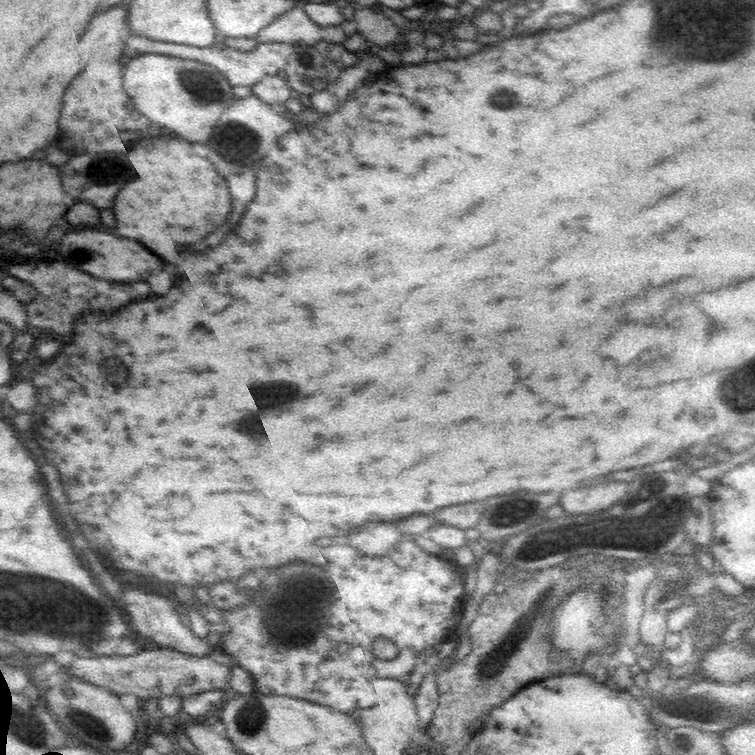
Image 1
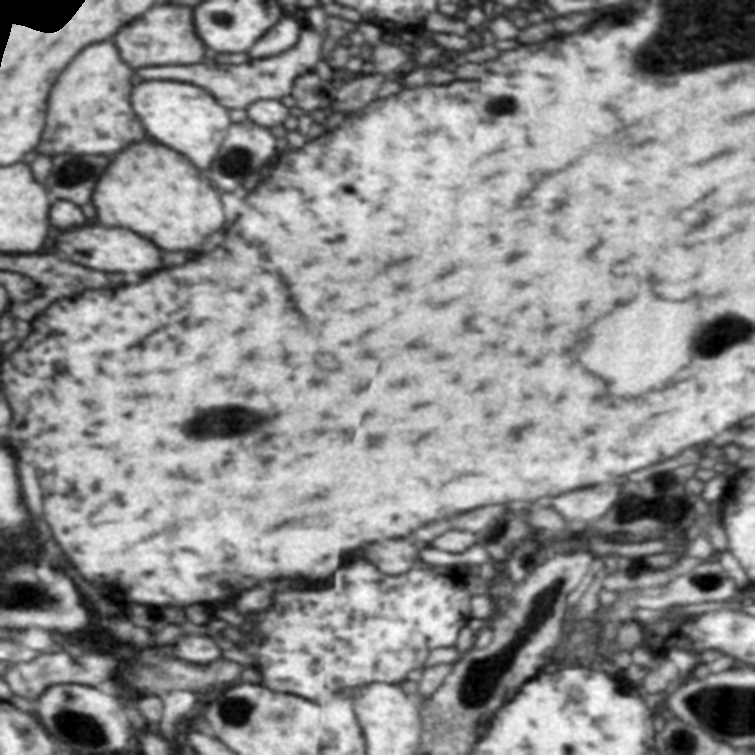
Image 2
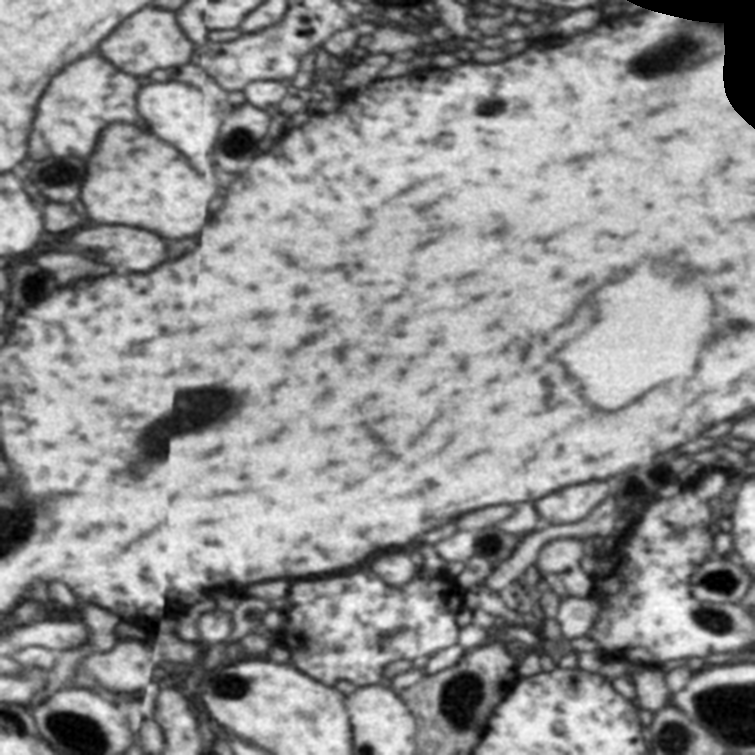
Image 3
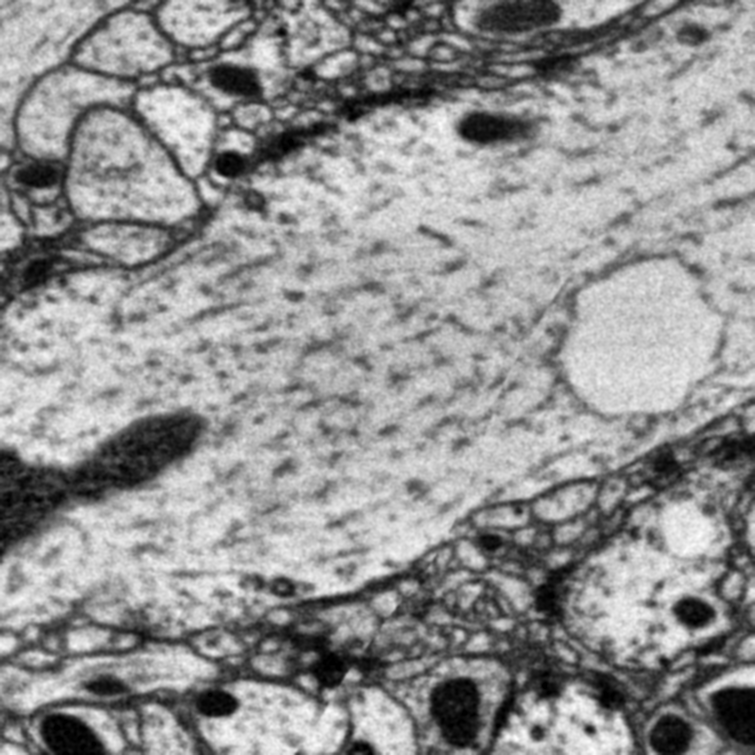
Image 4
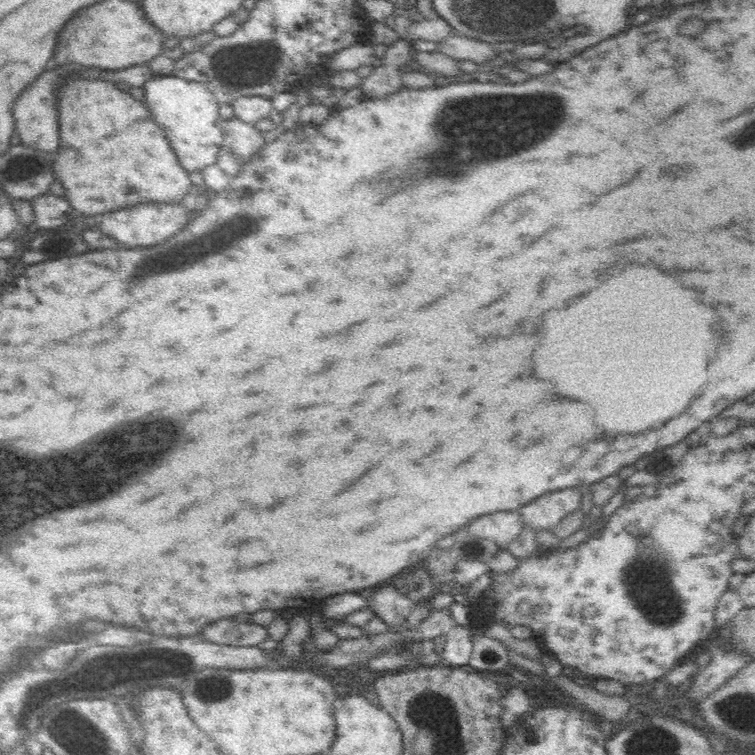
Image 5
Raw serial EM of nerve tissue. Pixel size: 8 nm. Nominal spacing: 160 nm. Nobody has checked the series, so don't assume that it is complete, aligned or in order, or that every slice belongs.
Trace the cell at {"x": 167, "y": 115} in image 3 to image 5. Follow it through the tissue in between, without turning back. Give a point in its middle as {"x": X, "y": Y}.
{"x": 189, "y": 113}

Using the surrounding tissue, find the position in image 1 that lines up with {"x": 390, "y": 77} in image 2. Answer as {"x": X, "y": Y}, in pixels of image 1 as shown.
{"x": 387, "y": 56}

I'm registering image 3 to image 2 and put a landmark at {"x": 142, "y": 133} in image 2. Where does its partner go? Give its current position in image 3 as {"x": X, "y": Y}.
{"x": 143, "y": 134}

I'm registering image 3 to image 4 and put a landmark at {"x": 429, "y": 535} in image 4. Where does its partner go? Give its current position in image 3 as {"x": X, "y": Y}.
{"x": 436, "y": 515}

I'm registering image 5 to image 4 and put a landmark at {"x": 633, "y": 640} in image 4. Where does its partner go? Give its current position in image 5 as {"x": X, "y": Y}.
{"x": 627, "y": 650}

